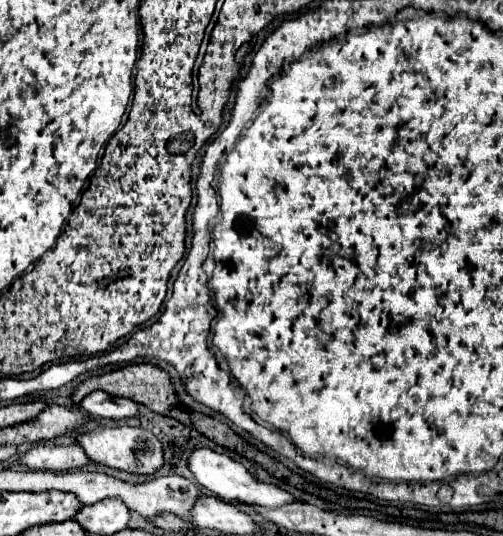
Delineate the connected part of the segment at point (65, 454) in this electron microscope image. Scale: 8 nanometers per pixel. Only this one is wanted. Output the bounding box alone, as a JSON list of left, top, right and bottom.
[18,444,90,472]

